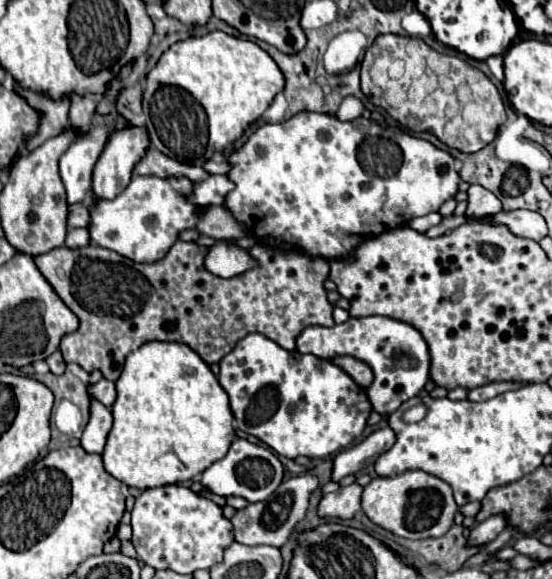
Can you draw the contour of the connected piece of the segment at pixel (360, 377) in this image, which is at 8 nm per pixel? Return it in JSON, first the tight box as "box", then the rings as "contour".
{"box":[332,356,372,388],"contour":[[[336,356],[332,360],[334,364],[338,364],[346,374],[352,376],[352,380],[362,386],[362,388],[368,388],[372,384],[372,372],[370,372],[370,366],[354,356]]]}

